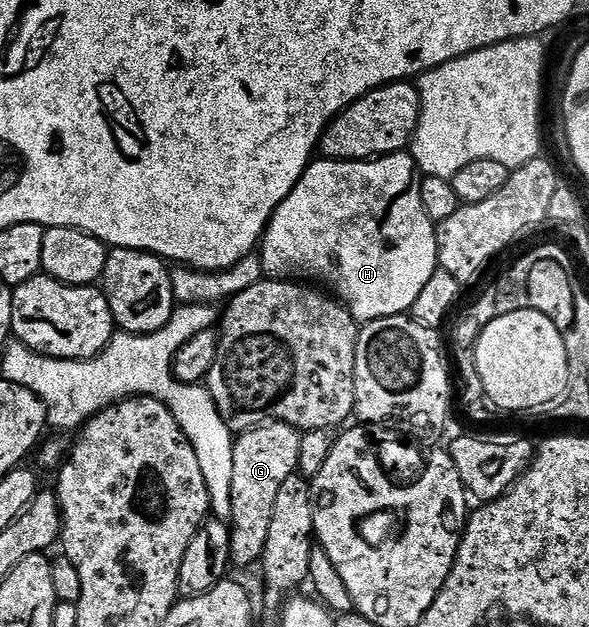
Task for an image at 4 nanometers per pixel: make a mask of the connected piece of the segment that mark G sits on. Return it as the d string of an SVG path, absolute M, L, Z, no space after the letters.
M280 421L259 425L248 433L235 437L233 455L233 495L231 496L231 559L236 566L262 562L265 543L269 543L269 522L273 519L273 506L285 479L296 476L301 455L302 436L300 430Z

